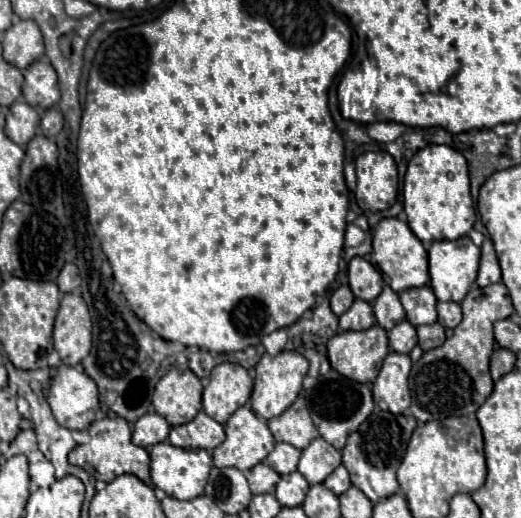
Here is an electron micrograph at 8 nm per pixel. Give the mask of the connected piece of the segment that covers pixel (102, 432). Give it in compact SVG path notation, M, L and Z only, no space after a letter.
M107 416L103 420L95 420L87 428L87 434L89 434L89 442L79 444L69 452L69 464L83 468L85 472L89 472L91 476L103 482L111 482L121 474L135 474L137 478L149 484L149 454L145 448L135 446L131 442L131 426L125 418Z

